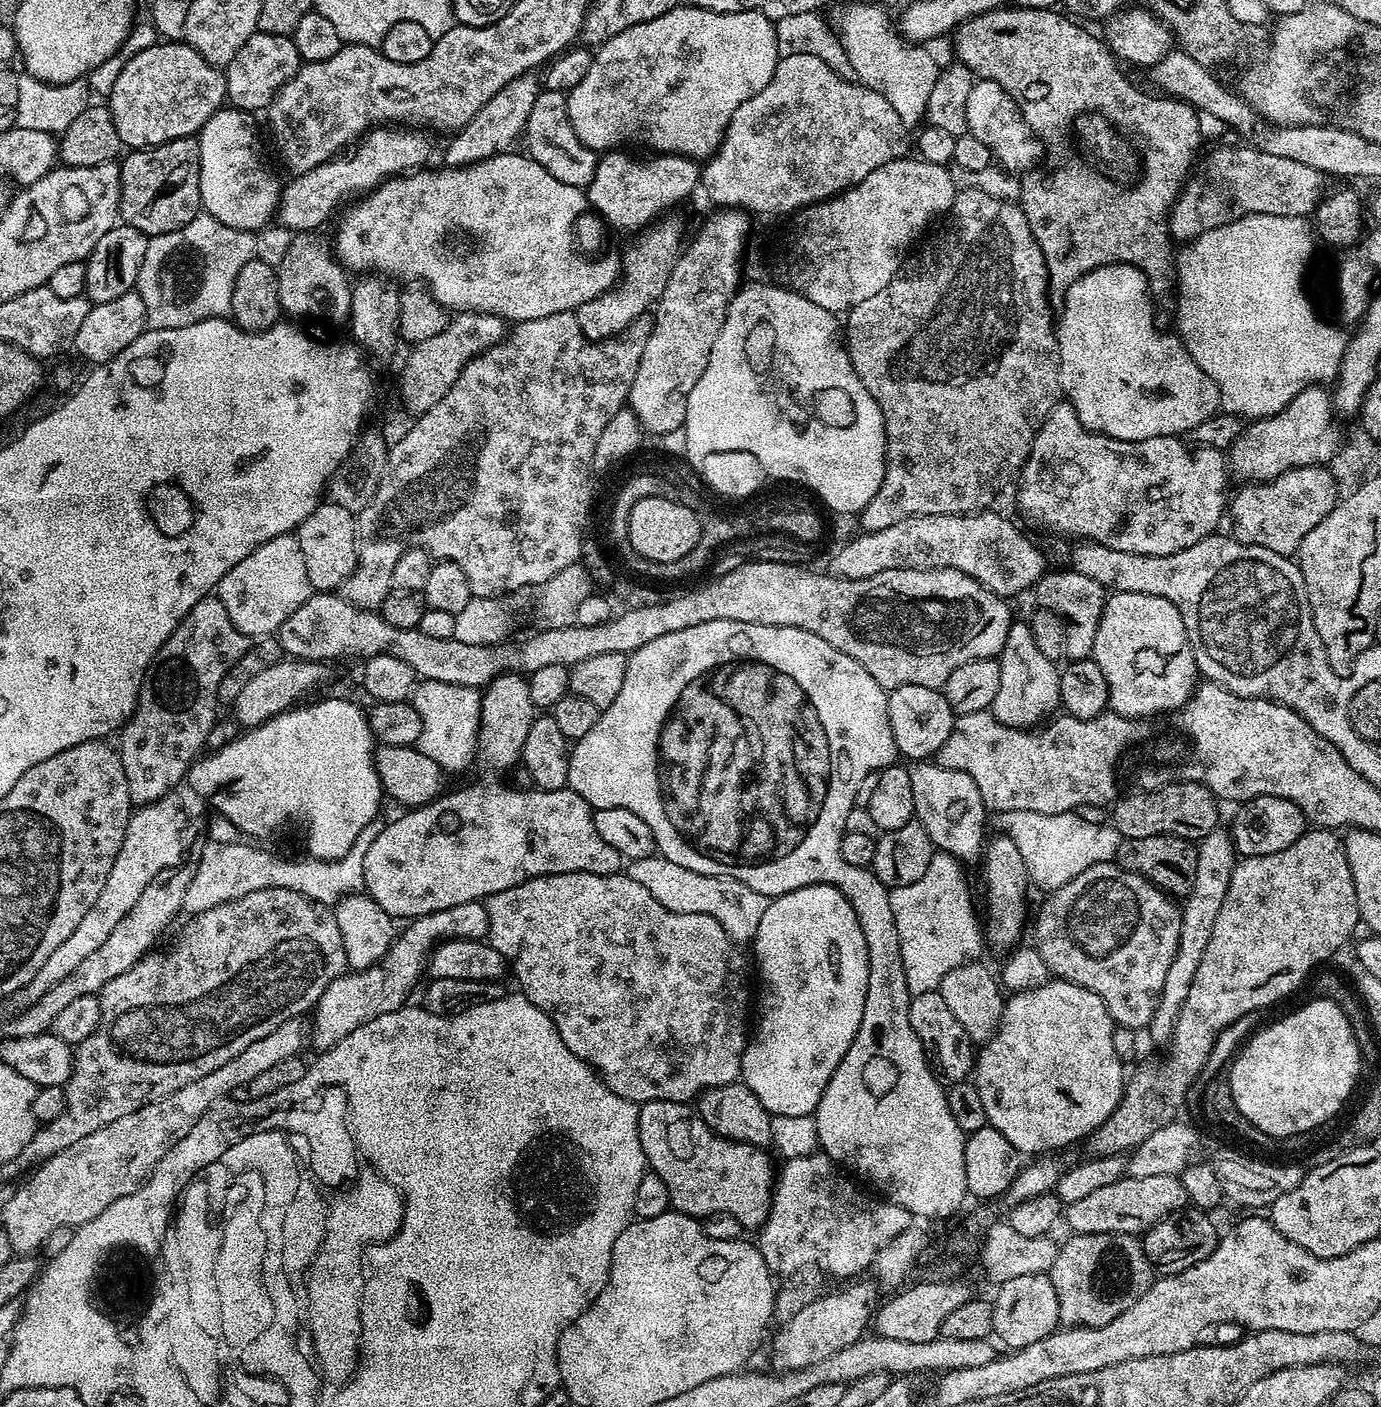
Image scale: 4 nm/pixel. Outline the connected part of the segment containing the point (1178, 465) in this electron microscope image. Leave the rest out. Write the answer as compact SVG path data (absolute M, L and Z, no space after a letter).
M1067 402L1055 404L1050 414L1044 419L1043 426L1038 430L1034 438L1034 446L1030 450L1024 467L1019 469L1020 489L1016 492L1016 504L1036 524L1049 528L1052 532L1061 532L1064 536L1076 536L1077 541L1091 542L1110 546L1110 550L1126 550L1130 554L1142 554L1143 556L1165 556L1166 554L1178 554L1178 550L1186 550L1186 546L1194 546L1194 542L1202 542L1202 538L1213 535L1220 524L1220 519L1225 519L1226 505L1230 500L1230 488L1228 492L1228 464L1224 461L1225 453L1219 448L1198 448L1184 445L1183 439L1174 436L1162 438L1146 438L1138 442L1126 442L1115 440L1109 436L1103 436L1097 432L1089 432L1082 426L1074 406Z

